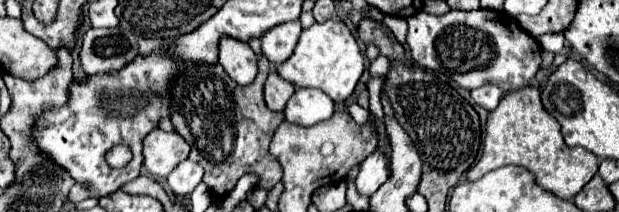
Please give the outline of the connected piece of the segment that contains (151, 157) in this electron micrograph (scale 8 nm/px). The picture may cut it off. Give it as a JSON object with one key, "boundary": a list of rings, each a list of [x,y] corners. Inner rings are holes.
{"boundary":[[[155,128],[143,140],[143,164],[151,176],[167,178],[183,160],[187,160],[189,150],[191,146],[177,132]]]}

